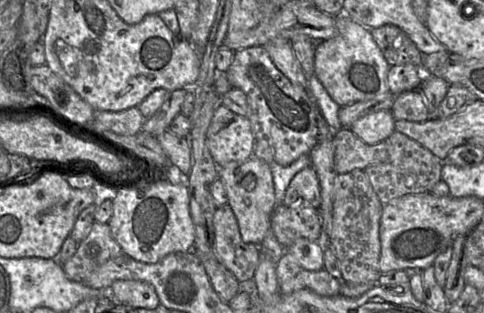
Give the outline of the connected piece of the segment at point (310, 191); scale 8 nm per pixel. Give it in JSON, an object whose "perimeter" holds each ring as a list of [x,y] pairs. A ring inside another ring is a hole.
{"perimeter":[[[312,165],[299,171],[290,181],[283,198],[283,205],[309,204],[319,209],[321,204],[320,185]]]}

